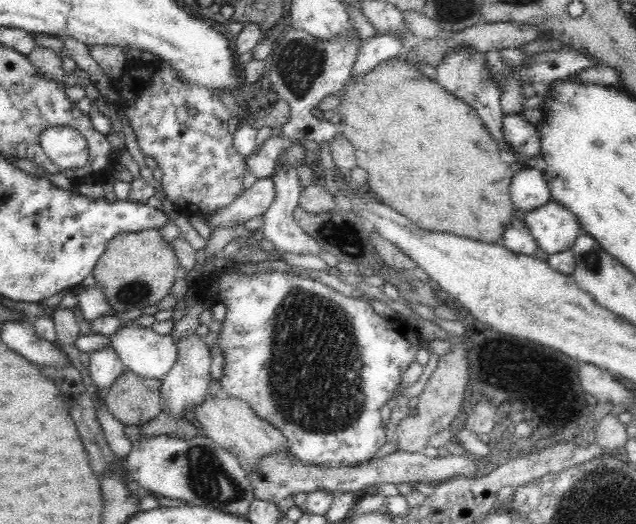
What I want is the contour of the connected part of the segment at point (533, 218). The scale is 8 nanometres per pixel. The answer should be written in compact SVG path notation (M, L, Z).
M554 200L529 211L524 223L530 228L539 249L549 253L549 256L572 251L582 230L578 217Z

